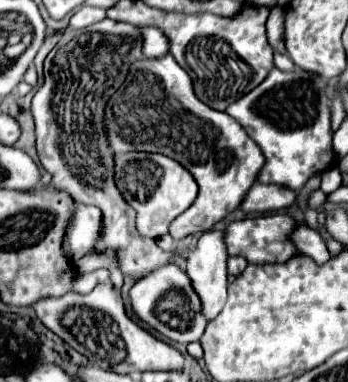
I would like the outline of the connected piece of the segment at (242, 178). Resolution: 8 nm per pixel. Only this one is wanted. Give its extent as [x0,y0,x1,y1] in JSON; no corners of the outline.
[103,54,265,240]

